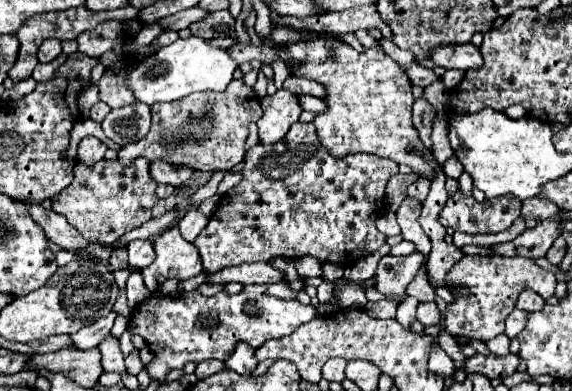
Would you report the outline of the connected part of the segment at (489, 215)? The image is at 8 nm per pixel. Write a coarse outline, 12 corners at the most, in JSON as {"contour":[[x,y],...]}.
{"contour":[[448,197],[440,223],[454,231],[500,233],[520,217],[520,201]]}

